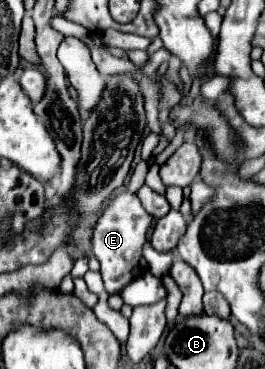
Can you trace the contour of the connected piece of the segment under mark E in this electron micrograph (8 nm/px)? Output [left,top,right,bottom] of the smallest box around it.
[93,192,153,294]

